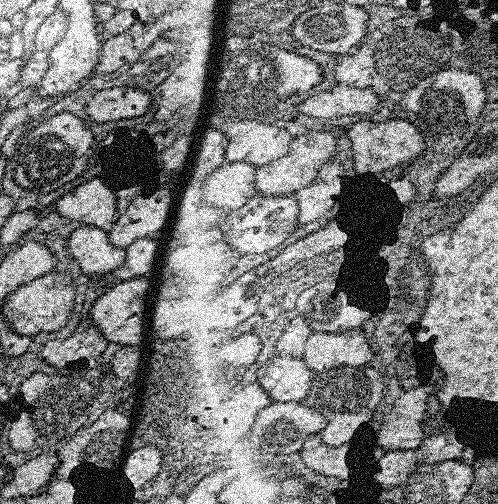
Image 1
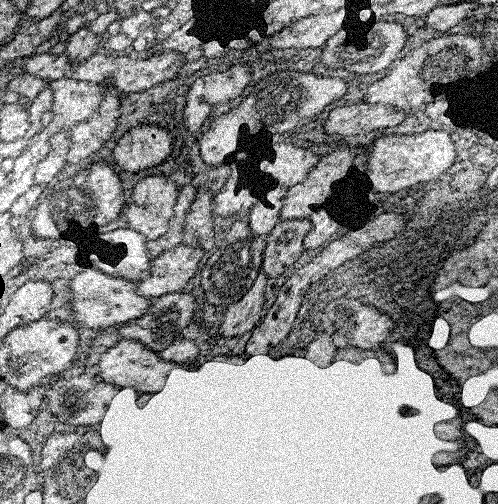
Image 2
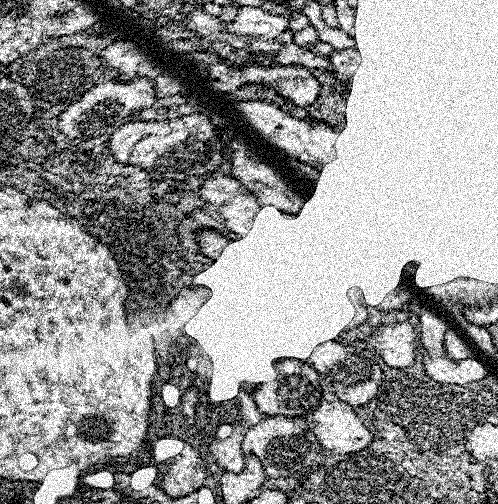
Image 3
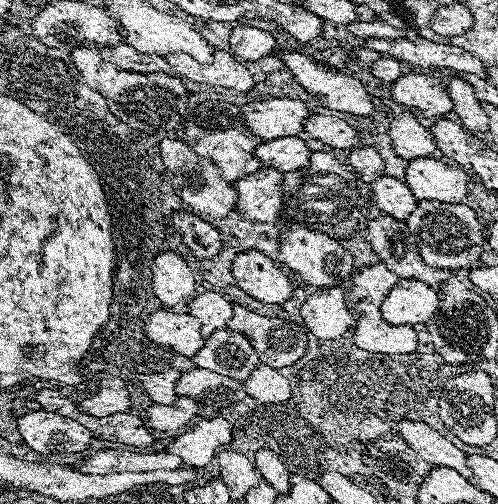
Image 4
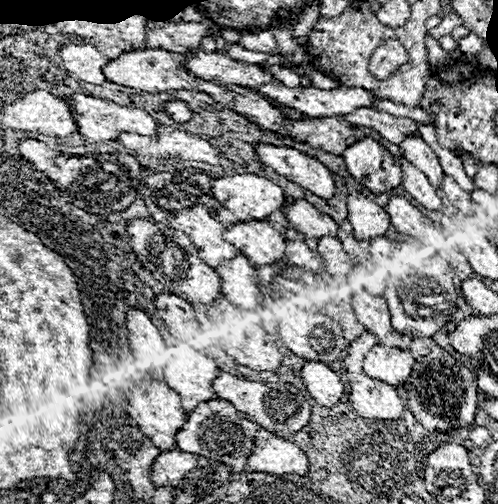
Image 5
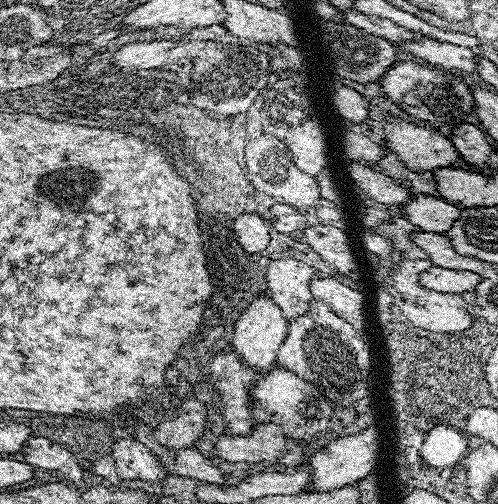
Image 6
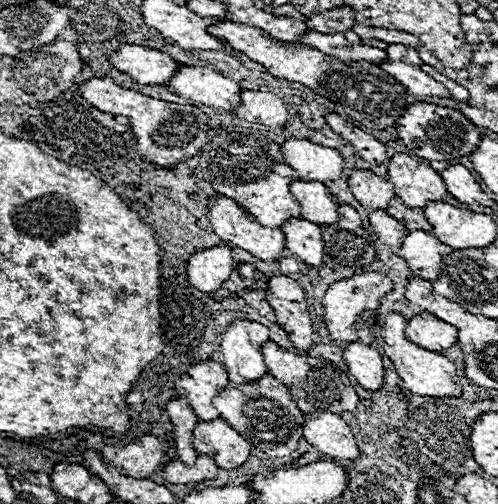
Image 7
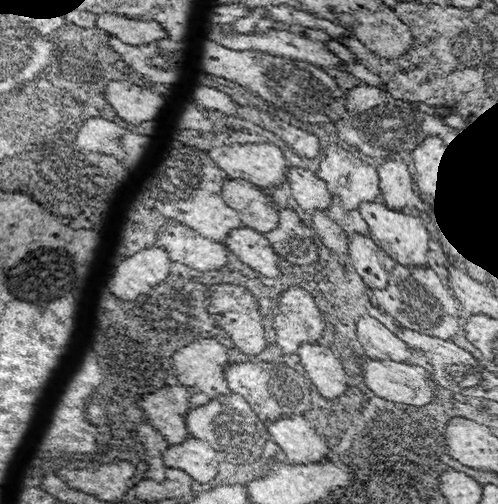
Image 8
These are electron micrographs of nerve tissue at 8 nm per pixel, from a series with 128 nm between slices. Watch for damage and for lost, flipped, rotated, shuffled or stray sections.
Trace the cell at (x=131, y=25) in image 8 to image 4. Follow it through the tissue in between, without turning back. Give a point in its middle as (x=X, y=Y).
(x=340, y=12)

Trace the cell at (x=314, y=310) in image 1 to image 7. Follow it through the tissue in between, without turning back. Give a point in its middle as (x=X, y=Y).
(x=208, y=269)

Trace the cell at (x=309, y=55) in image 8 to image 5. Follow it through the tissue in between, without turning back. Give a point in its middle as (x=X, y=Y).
(x=414, y=149)

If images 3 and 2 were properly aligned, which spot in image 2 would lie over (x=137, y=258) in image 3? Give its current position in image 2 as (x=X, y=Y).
(x=404, y=265)

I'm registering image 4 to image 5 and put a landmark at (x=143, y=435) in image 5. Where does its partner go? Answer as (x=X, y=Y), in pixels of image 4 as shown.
(x=172, y=358)

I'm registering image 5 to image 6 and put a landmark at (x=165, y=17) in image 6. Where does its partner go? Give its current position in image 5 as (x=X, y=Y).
(x=50, y=115)

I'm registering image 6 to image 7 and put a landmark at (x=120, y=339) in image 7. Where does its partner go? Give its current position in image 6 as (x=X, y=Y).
(x=177, y=306)

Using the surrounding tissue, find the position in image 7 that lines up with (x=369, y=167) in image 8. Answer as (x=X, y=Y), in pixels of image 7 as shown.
(x=441, y=171)

